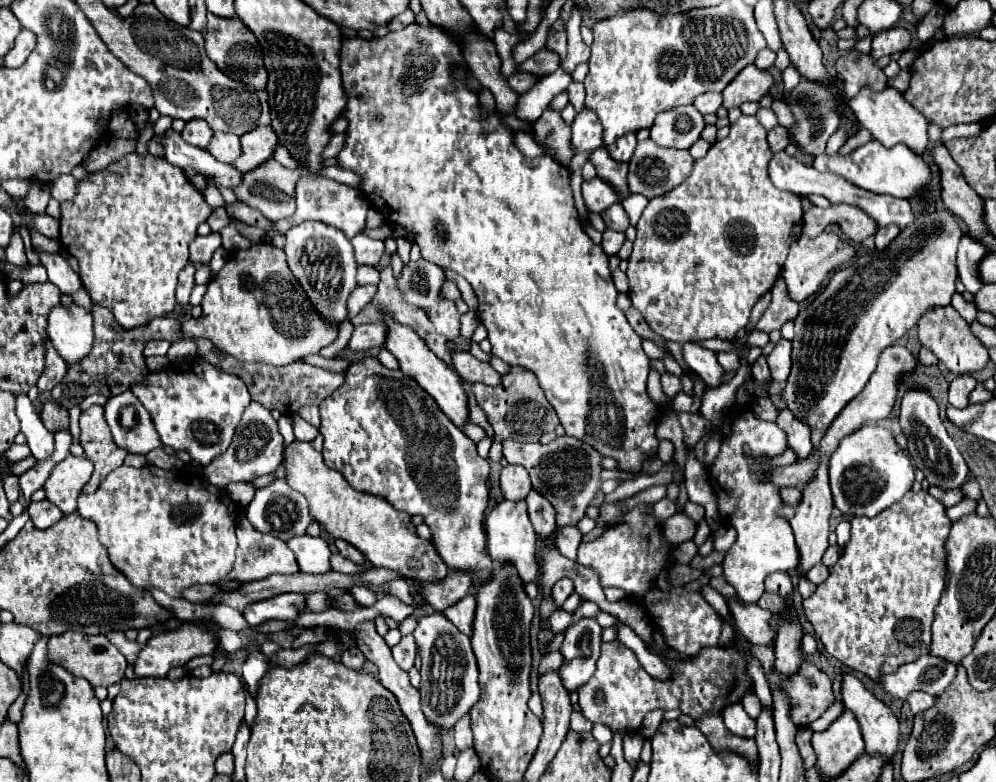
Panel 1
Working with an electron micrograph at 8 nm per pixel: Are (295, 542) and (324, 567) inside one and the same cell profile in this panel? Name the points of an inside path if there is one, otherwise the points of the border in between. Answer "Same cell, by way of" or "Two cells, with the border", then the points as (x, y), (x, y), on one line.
Same cell, by way of (308, 551)

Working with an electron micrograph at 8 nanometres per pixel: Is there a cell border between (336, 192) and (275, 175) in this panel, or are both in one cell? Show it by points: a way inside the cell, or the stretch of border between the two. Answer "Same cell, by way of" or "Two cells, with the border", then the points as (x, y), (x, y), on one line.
Two cells, with the border (271, 222), (276, 222), (282, 220), (283, 218), (291, 217), (294, 214), (296, 206), (295, 188), (298, 184), (298, 181), (303, 177), (303, 174)

